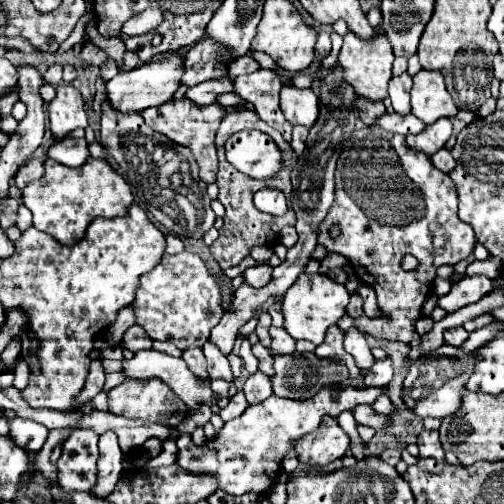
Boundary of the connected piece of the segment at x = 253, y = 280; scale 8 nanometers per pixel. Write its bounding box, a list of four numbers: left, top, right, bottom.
[243,264,273,287]

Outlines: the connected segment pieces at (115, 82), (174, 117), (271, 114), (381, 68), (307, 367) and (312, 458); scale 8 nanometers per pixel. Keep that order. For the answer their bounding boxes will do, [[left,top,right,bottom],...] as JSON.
[[107,57,181,113],[153,99,225,183],[233,69,291,141],[339,27,393,101],[271,353,349,401],[297,415,349,465]]

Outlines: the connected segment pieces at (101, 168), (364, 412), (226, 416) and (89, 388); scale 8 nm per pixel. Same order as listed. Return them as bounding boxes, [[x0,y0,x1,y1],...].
[[23,157,133,245],[353,405,389,429],[221,391,249,421],[81,359,105,403]]

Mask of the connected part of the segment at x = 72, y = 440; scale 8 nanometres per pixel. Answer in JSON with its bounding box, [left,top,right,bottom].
[57,429,97,491]

